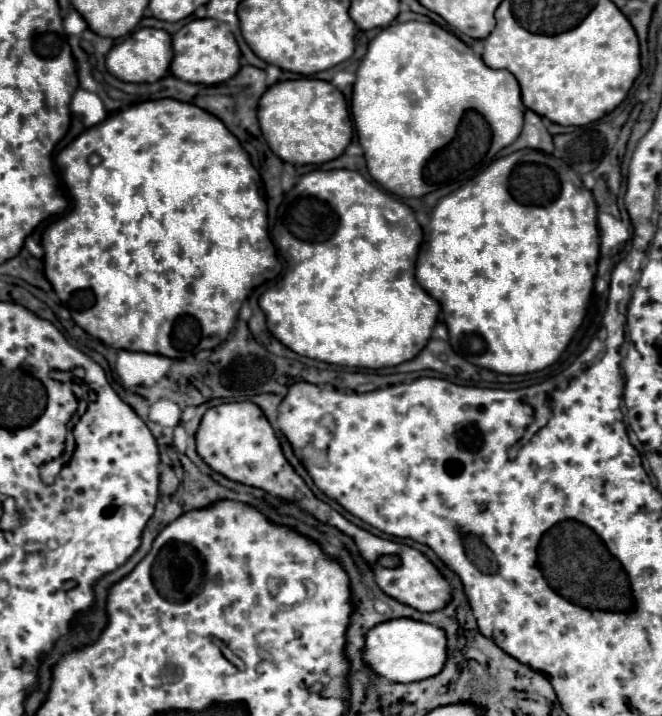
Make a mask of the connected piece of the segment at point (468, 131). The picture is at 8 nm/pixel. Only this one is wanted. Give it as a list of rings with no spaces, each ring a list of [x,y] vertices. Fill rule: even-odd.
[[[404,22],[404,24],[392,24],[388,28],[384,28],[370,44],[366,50],[366,56],[362,58],[358,72],[356,72],[356,82],[354,82],[354,92],[352,92],[352,118],[356,124],[356,134],[358,134],[358,142],[364,150],[364,158],[368,164],[368,172],[370,176],[388,192],[402,196],[402,198],[418,198],[424,196],[448,182],[458,182],[464,184],[470,178],[474,178],[476,174],[480,174],[494,158],[496,154],[506,148],[508,144],[512,144],[516,140],[516,136],[522,130],[522,116],[524,116],[524,104],[520,100],[520,86],[518,80],[508,72],[508,70],[492,70],[488,68],[482,58],[478,58],[460,38],[456,38],[454,34],[450,34],[448,30],[440,28],[434,22]]]

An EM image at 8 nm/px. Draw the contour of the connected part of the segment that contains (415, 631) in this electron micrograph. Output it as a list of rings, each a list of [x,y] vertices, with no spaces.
[[[396,618],[374,626],[366,634],[366,664],[382,678],[392,682],[418,682],[436,676],[448,658],[446,632],[434,624],[418,622],[412,618]]]

